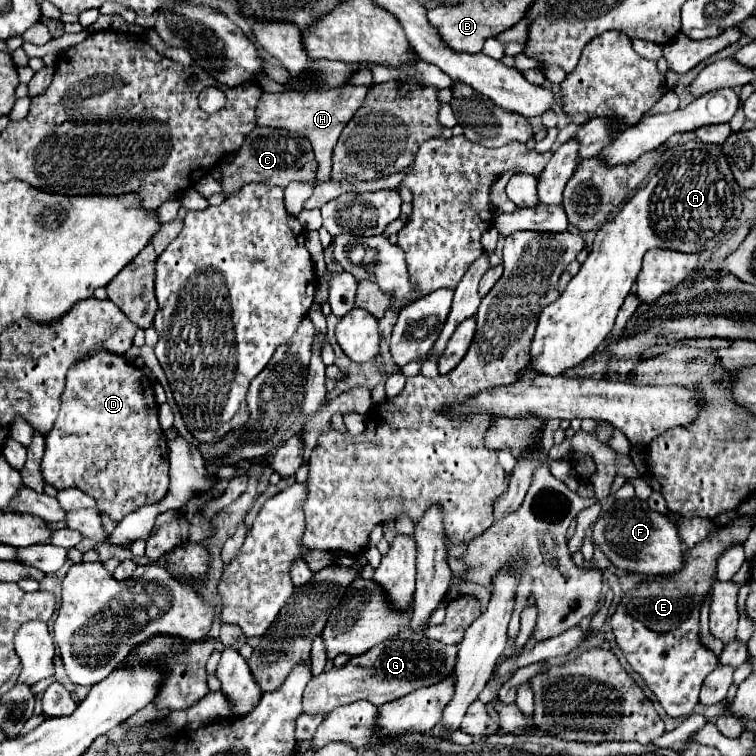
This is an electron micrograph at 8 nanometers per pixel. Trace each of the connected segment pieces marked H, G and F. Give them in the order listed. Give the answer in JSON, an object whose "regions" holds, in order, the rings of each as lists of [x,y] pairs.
{"regions":[[[[349,83],[339,89],[323,89],[323,93],[263,93],[257,105],[257,125],[305,133],[319,161],[319,181],[327,181],[331,175],[331,149],[335,147],[335,141],[339,139],[339,133],[343,131],[347,121],[355,115],[355,109],[363,103],[365,95],[367,87],[355,87]]],[[[403,629],[397,635],[399,637],[387,639],[381,645],[371,647],[363,655],[351,657],[345,667],[341,669],[333,667],[329,671],[323,671],[319,677],[313,677],[307,683],[307,689],[303,695],[305,713],[327,715],[335,707],[349,705],[359,699],[371,701],[373,705],[383,705],[407,693],[413,693],[415,689],[435,685],[437,681],[443,681],[443,677],[453,673],[453,667],[457,663],[459,645],[443,645],[411,629]]],[[[637,497],[615,501],[593,525],[593,541],[615,567],[627,569],[629,573],[641,577],[655,577],[663,573],[669,575],[679,571],[683,565],[683,543],[677,527],[669,517],[649,509],[647,501]]]]}

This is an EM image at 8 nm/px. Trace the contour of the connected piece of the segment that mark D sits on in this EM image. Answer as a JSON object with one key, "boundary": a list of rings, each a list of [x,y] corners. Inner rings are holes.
{"boundary":[[[101,351],[75,363],[67,373],[67,385],[61,395],[61,411],[53,429],[45,435],[45,455],[41,463],[43,479],[55,489],[77,487],[99,501],[101,515],[119,523],[135,509],[155,503],[167,493],[167,437],[157,419],[157,401],[153,385],[141,367],[131,365],[125,357]]]}

